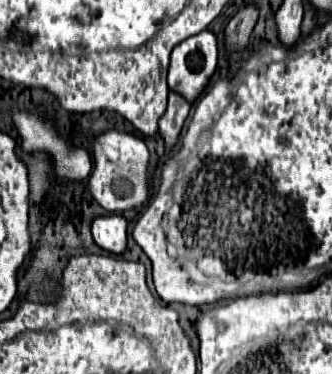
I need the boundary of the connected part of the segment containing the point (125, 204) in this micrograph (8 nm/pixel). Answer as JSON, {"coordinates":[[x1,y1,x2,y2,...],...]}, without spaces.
{"coordinates":[[116,129,106,131,104,135,96,137,92,143,92,157,94,157,94,169,88,179,88,187,94,195,94,199,108,211,128,211,140,207,148,199,148,165,150,165,150,153,142,139,120,133]]}

